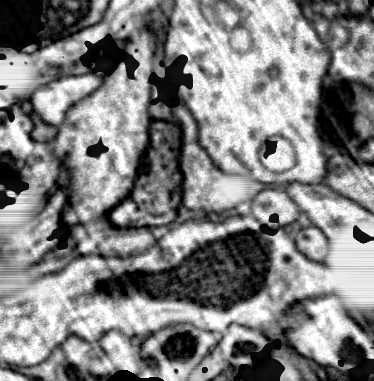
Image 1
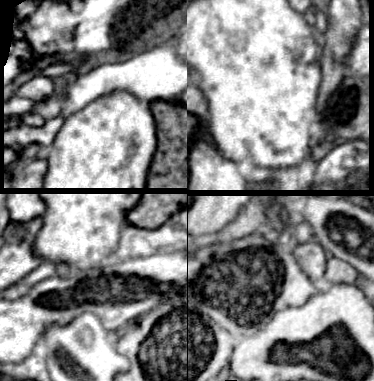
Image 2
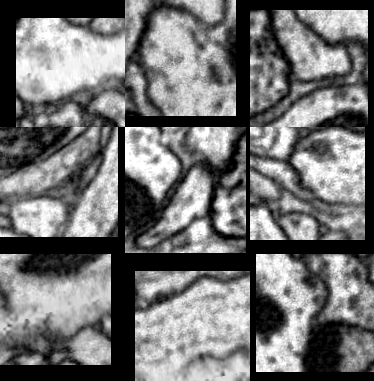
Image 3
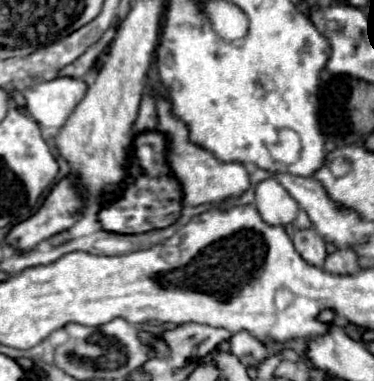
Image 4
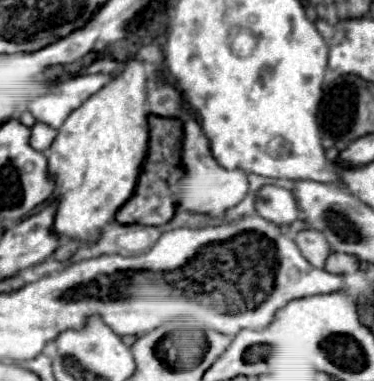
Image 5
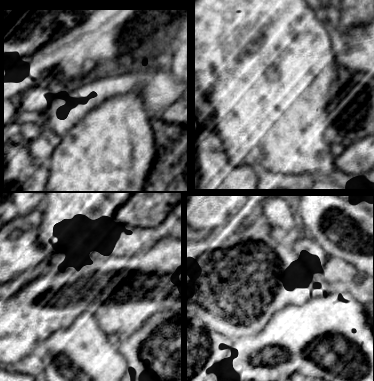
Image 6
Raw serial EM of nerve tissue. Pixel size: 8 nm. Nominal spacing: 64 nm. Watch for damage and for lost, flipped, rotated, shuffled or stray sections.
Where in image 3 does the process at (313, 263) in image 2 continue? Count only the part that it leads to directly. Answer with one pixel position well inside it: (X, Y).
(301, 229)

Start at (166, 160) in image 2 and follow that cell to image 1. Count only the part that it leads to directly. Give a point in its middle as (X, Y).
(158, 193)

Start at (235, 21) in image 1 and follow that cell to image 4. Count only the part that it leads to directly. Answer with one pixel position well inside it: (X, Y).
(228, 21)

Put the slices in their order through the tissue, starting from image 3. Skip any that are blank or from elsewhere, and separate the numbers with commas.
3, 4, 1, 5, 6, 2

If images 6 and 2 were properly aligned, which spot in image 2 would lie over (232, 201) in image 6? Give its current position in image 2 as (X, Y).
(234, 201)

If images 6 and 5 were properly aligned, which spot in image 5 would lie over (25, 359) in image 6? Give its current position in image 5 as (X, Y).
(31, 357)

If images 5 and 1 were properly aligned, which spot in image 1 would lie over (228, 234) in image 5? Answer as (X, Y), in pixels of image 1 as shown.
(226, 237)

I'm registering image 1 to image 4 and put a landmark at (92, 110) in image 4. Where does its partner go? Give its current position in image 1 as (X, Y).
(100, 105)

